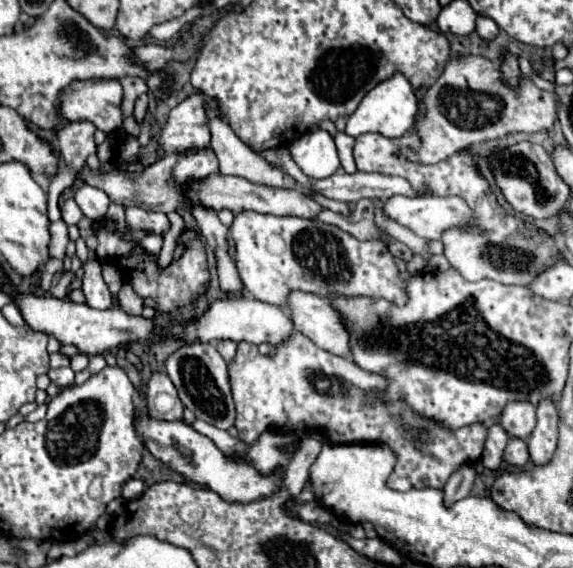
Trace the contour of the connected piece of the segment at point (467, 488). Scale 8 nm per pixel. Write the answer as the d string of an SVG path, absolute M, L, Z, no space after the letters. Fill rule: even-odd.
M463 465L459 471L455 471L449 477L449 481L447 481L445 489L443 489L443 503L447 507L451 507L453 503L469 497L473 481L475 481L475 469L473 469L473 465Z

